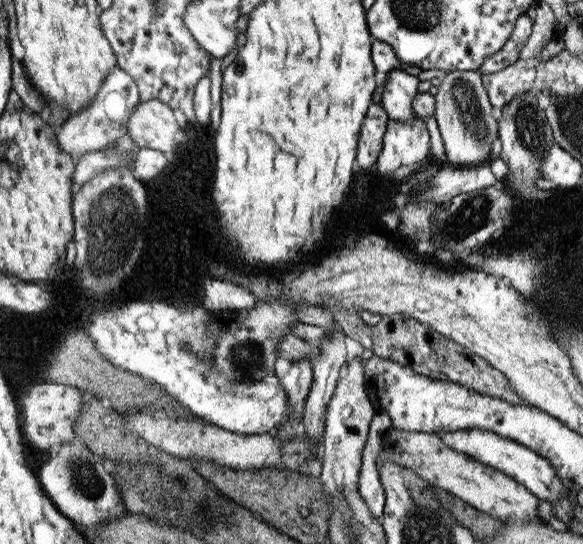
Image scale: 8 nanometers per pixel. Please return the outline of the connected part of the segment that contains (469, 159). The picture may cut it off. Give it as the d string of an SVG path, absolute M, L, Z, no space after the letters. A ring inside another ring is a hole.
M477 70L449 72L441 80L437 94L434 95L436 99L434 118L436 119L437 125L439 125L438 128L445 147L448 166L459 168L473 167L474 165L481 165L482 163L486 163L486 161L494 159L491 149L493 147L493 141L499 136L498 123L491 112L492 105L483 87L481 75Z

